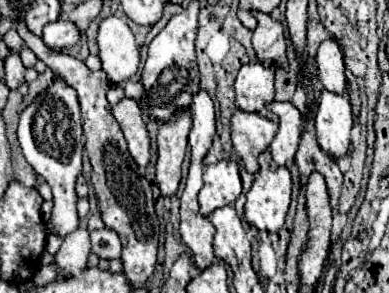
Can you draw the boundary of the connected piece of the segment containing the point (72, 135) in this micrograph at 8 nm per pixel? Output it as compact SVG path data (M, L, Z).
M56 76L52 84L40 92L32 104L28 104L20 114L18 124L18 140L24 152L24 158L34 168L38 176L42 176L54 194L54 210L48 224L58 236L66 236L78 228L76 216L76 180L82 174L82 156L84 156L84 136L82 136L82 118L80 118L80 102L76 90L66 84L64 78Z

